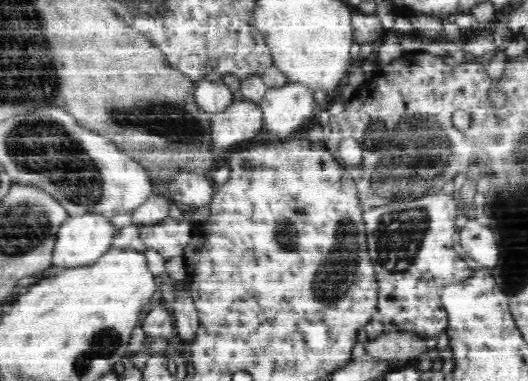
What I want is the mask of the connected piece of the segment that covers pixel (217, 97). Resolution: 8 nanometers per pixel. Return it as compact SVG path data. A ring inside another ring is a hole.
M208 77L194 84L195 104L215 115L233 104L233 92L217 77Z

